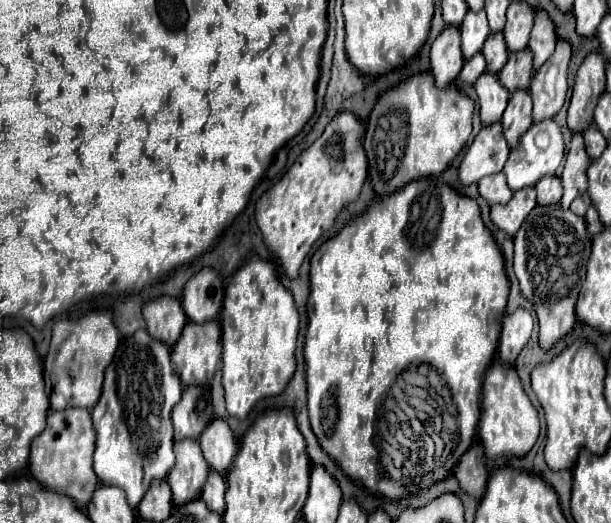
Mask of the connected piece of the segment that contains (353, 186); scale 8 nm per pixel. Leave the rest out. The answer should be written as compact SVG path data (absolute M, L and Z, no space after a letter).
M338 112L320 138L322 146L308 146L286 176L256 202L256 224L268 250L280 260L288 278L298 276L298 268L312 244L334 224L338 212L358 198L368 176L362 134L364 126L354 112Z

